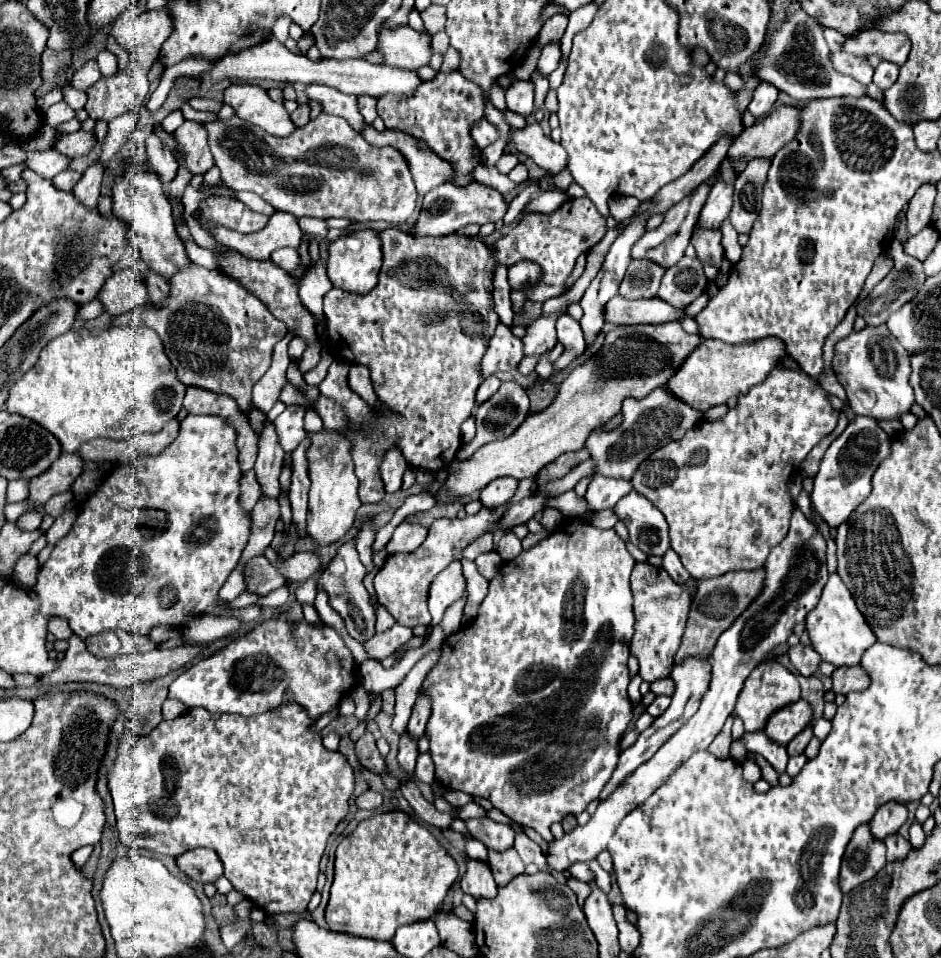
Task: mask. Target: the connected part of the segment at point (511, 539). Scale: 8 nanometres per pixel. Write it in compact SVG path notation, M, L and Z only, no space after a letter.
M507 531L503 535L503 539L497 543L497 553L501 555L503 561L517 557L521 553L521 539L517 539L517 535L513 531Z

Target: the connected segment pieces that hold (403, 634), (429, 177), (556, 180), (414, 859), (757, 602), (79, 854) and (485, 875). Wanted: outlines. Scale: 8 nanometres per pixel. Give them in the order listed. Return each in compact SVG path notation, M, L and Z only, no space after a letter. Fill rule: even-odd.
M393 625L389 631L375 635L373 639L365 641L363 647L367 651L367 655L371 659L385 659L387 655L391 655L395 649L399 649L401 645L405 645L409 641L409 633L411 627L403 627L403 625Z
M365 123L361 129L361 137L375 147L383 145L397 147L409 163L419 195L425 195L433 187L453 181L455 175L453 165L441 159L439 155L433 155L433 151L429 151L429 147L425 147L425 143L421 143L419 139L413 139L413 135L401 135L401 131L389 131L389 129L379 133L373 125Z
M569 169L561 171L561 175L549 175L549 173L547 173L547 179L551 179L551 181L553 181L553 185L555 185L555 187L559 187L559 189L563 189L563 191L565 191L565 189L569 187L569 183L573 181L573 177L569 175Z
M391 811L365 819L337 847L327 925L331 931L391 941L397 927L431 919L457 877L453 857L411 815Z
M795 509L785 539L779 543L779 547L773 547L765 561L767 575L763 581L761 595L757 595L757 599L753 599L753 603L737 617L737 621L727 631L723 631L713 649L711 683L701 699L699 711L647 763L637 767L637 771L633 771L633 775L629 775L629 779L625 779L621 787L617 787L607 799L599 803L595 815L585 827L575 827L573 833L563 835L559 841L553 841L549 845L551 867L555 867L557 871L565 871L575 861L595 859L607 847L615 827L631 809L641 805L695 751L703 751L713 743L717 733L723 729L725 719L733 713L737 695L753 667L761 663L765 657L769 657L769 653L775 647L785 645L787 639L793 635L795 625L801 625L807 613L817 605L829 577L825 551L827 543L823 535L817 531L815 523L809 521L801 509Z
M84 846L81 847L81 849L77 849L77 851L71 855L71 859L73 859L73 863L75 863L77 869L81 869L81 867L85 865L85 861L87 861L89 855L91 855L91 851L93 851L93 846Z
M465 857L465 867L467 869L461 879L463 893L469 893L473 897L495 897L497 895L497 883L485 861Z

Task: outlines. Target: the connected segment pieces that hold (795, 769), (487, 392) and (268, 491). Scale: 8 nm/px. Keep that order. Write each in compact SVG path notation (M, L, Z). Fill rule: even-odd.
M801 753L801 755L793 755L791 759L789 759L789 765L787 765L787 773L791 775L791 777L795 777L799 771L801 771L801 767L807 763L807 757Z
M487 377L487 379L481 383L479 391L477 391L477 401L479 401L479 403L487 401L487 399L501 387L501 383L503 383L503 381L497 379L497 377Z
M265 421L259 433L259 457L253 469L257 473L257 481L261 483L263 495L267 497L279 495L279 475L281 475L283 459L285 459L285 451L279 445L275 425Z

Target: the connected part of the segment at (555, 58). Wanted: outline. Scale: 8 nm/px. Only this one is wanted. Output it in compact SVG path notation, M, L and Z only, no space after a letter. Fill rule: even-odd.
M547 43L543 49L541 49L541 57L539 57L539 63L537 63L537 69L543 73L543 75L549 75L557 63L561 59L561 43Z

